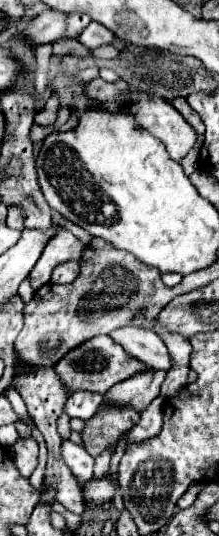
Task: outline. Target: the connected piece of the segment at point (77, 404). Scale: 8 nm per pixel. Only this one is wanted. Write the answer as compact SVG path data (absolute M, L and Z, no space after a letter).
M77 390L73 394L69 394L69 400L65 404L65 412L71 418L81 418L81 420L89 420L101 406L103 396L97 392L85 392L85 390Z

